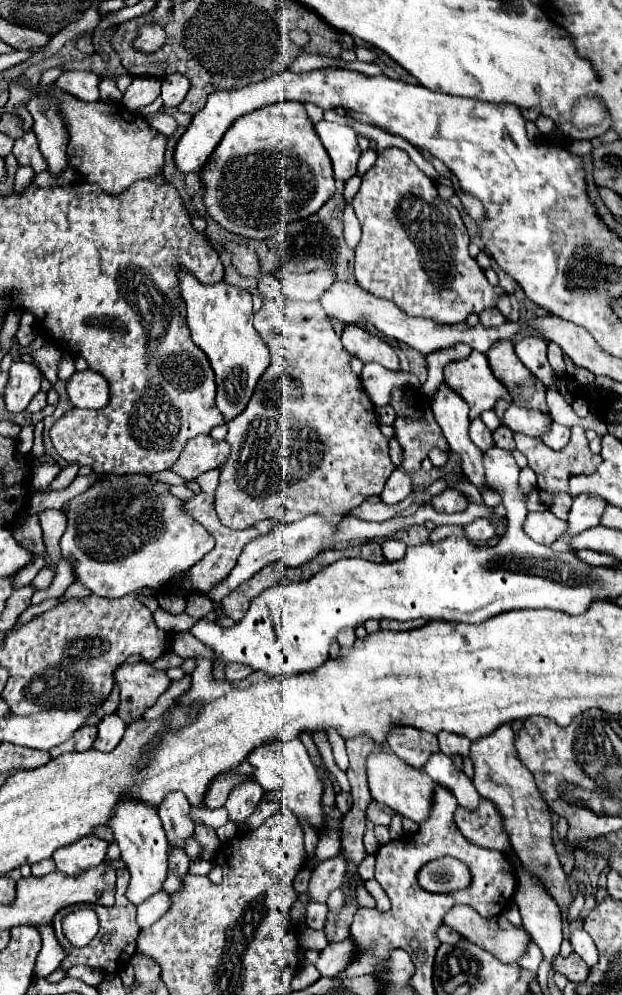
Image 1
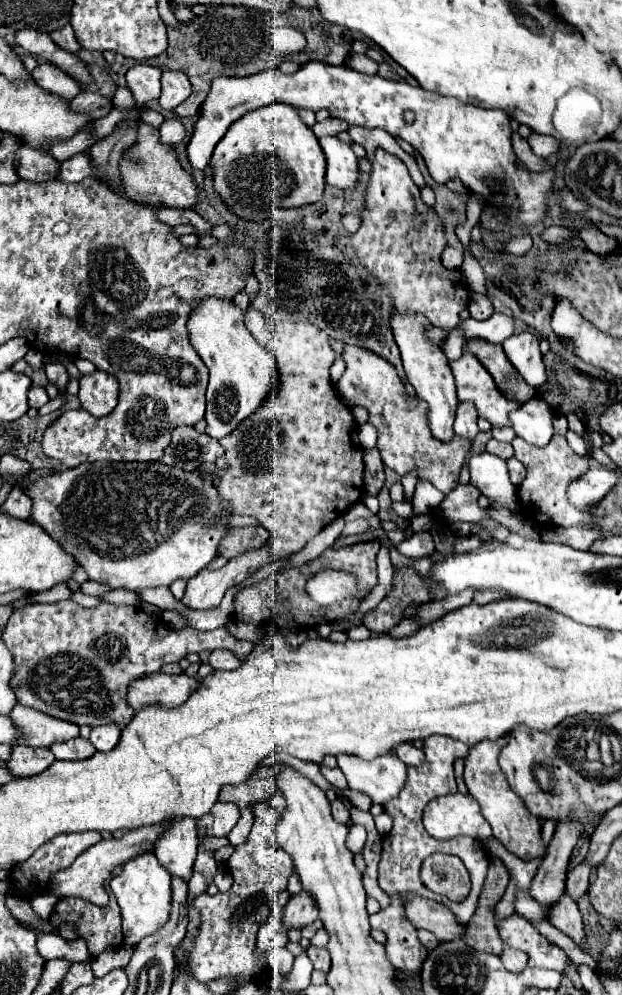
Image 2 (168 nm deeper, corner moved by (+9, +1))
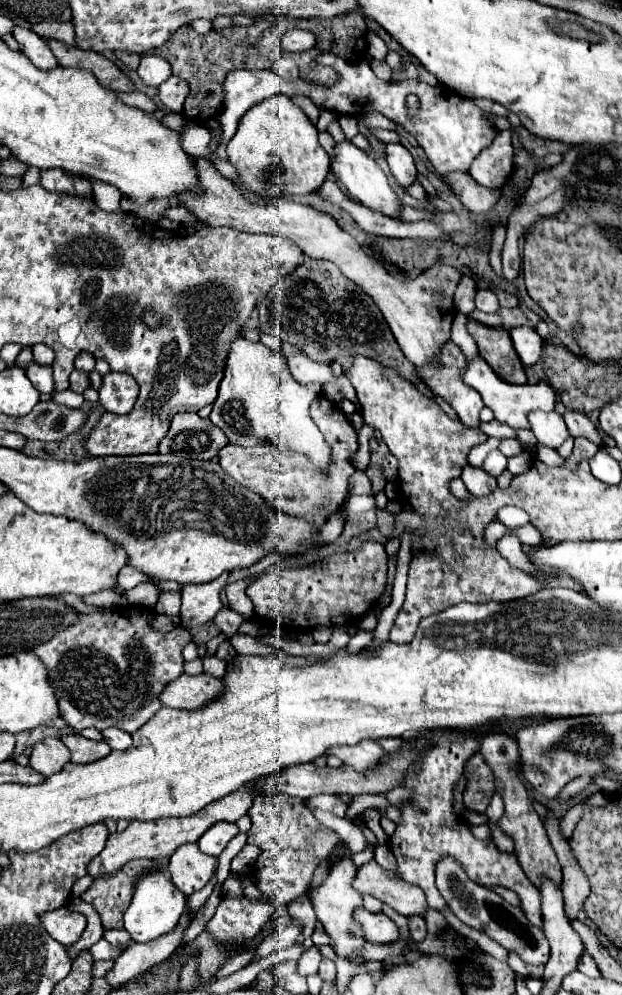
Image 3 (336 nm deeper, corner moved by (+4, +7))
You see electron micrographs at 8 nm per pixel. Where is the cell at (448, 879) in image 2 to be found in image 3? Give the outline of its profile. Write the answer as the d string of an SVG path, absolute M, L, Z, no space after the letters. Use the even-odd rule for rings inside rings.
M443 858L437 864L437 890L445 898L447 906L453 910L453 914L465 922L467 926L485 932L489 938L499 942L505 950L517 952L519 958L529 966L545 966L549 960L549 942L543 934L543 930L537 930L521 912L519 906L513 906L505 902L499 894L495 894L489 888L483 888L469 880L469 876L463 872L463 868L453 858Z

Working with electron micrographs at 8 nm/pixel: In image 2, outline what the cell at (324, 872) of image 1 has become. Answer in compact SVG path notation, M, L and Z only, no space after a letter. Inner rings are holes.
M304 890L296 896L292 896L288 900L288 904L284 906L284 926L286 928L302 928L310 922L314 922L318 916L316 916L316 904L312 904L312 896L308 896Z

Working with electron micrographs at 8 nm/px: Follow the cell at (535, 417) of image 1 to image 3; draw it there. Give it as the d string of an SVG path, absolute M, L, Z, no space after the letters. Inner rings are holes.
M535 410L529 414L529 424L533 434L537 436L537 442L549 448L557 450L569 438L569 430L563 422L563 416L557 412Z

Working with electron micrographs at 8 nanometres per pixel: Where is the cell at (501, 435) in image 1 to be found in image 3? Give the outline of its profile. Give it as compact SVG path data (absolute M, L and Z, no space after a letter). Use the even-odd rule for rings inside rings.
M501 440L499 450L501 450L507 458L511 458L511 456L521 454L521 452L523 452L523 446L519 444L519 440Z

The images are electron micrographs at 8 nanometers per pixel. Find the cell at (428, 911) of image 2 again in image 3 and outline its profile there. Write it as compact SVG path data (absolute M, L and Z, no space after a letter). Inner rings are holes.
M375 860L363 864L357 870L357 878L353 880L353 888L359 894L369 894L389 904L403 916L423 914L427 908L427 900L421 888L399 880L393 872L381 868Z

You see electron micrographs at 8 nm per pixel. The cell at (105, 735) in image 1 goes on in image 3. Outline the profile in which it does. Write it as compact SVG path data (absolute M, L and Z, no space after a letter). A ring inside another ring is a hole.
M107 728L107 730L103 730L103 738L105 738L105 742L113 748L113 750L125 750L125 748L129 748L131 746L131 736L127 734L127 732L123 732L123 730L119 730L119 728Z

